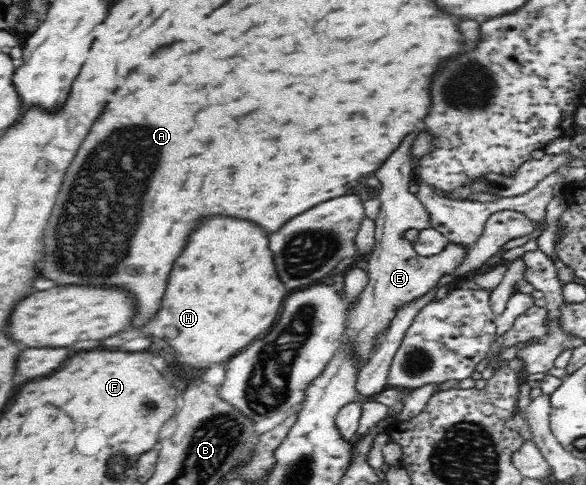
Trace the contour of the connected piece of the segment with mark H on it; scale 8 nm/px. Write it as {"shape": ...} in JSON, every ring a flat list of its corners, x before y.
{"shape":[[203,216,197,226,189,232,183,254,173,264,165,296,161,300,159,310,149,318,143,326,145,330,125,330,121,334,105,339,105,346,123,346,133,338,157,336,165,338,171,346,179,350,179,362,185,366,195,366,197,370,205,370,213,362,223,362,249,342,259,338,271,324,277,320,281,310,281,302,287,296,287,288,277,273,273,251,269,250,269,234,257,222,233,218,233,216]]}

